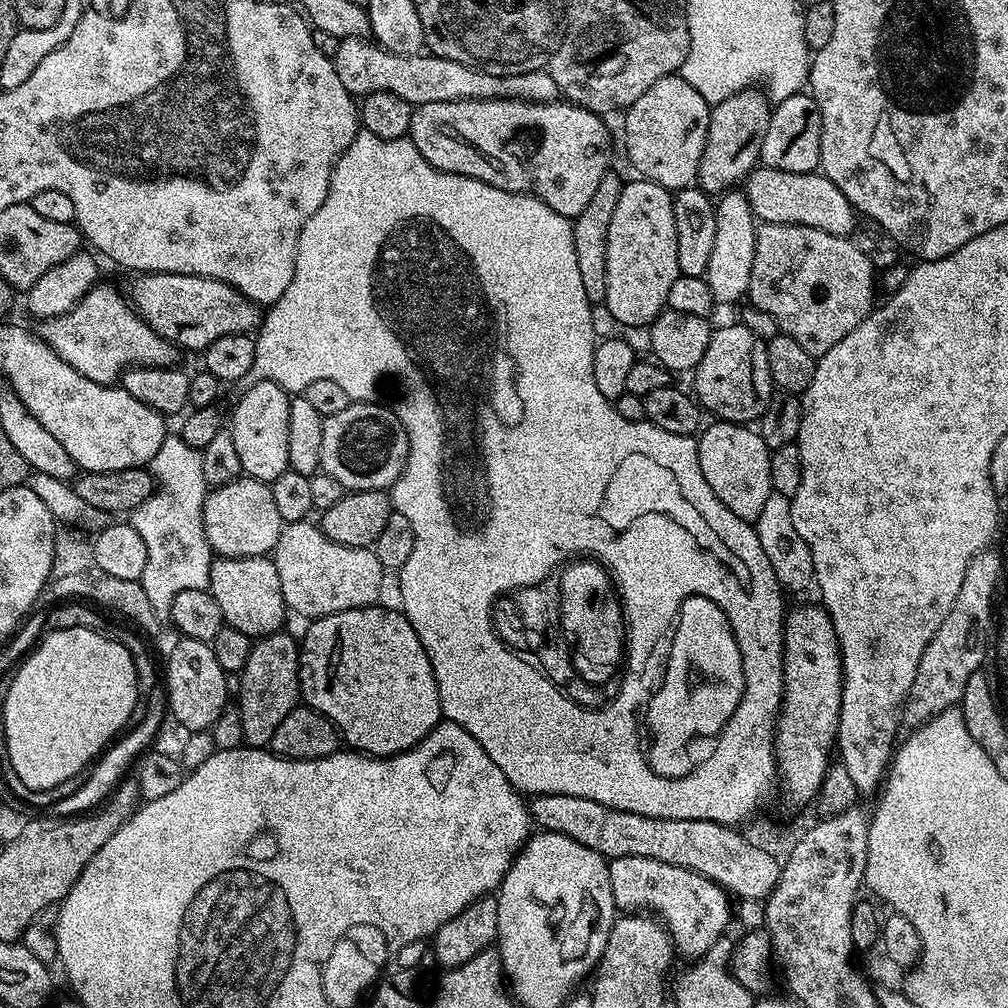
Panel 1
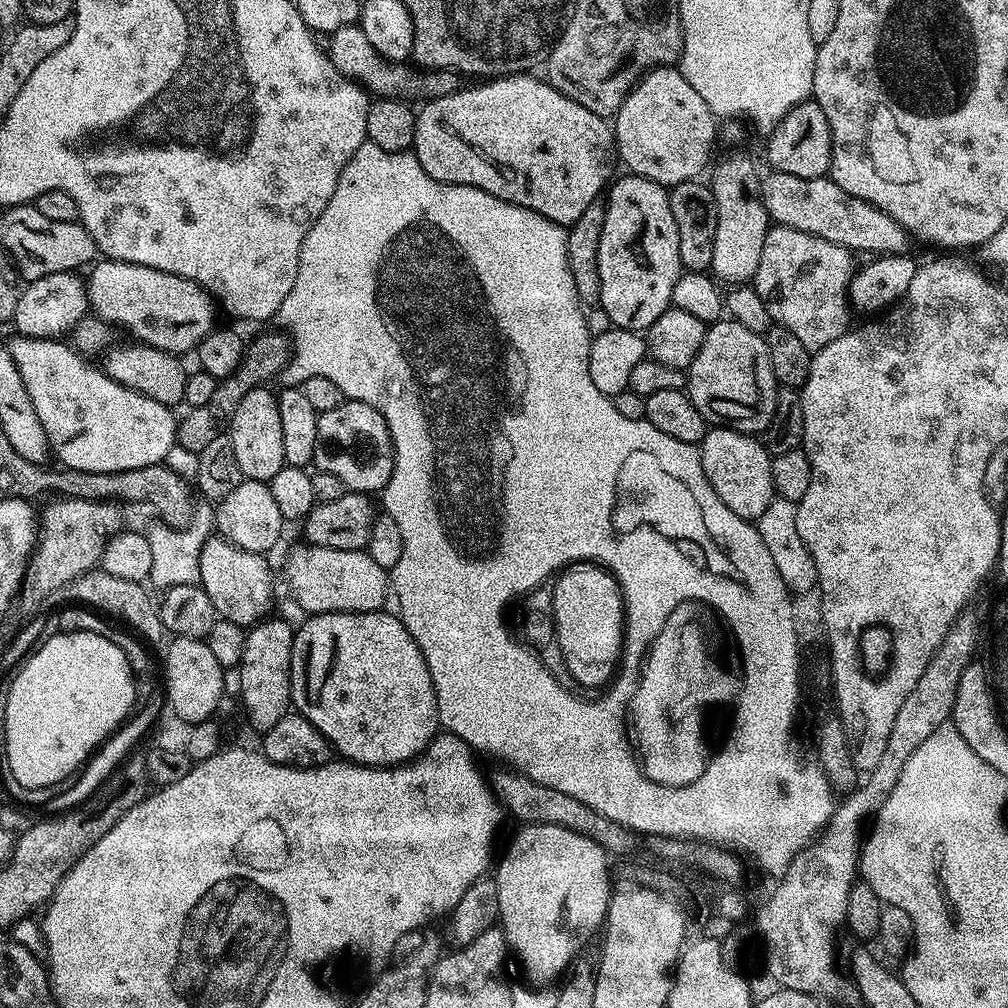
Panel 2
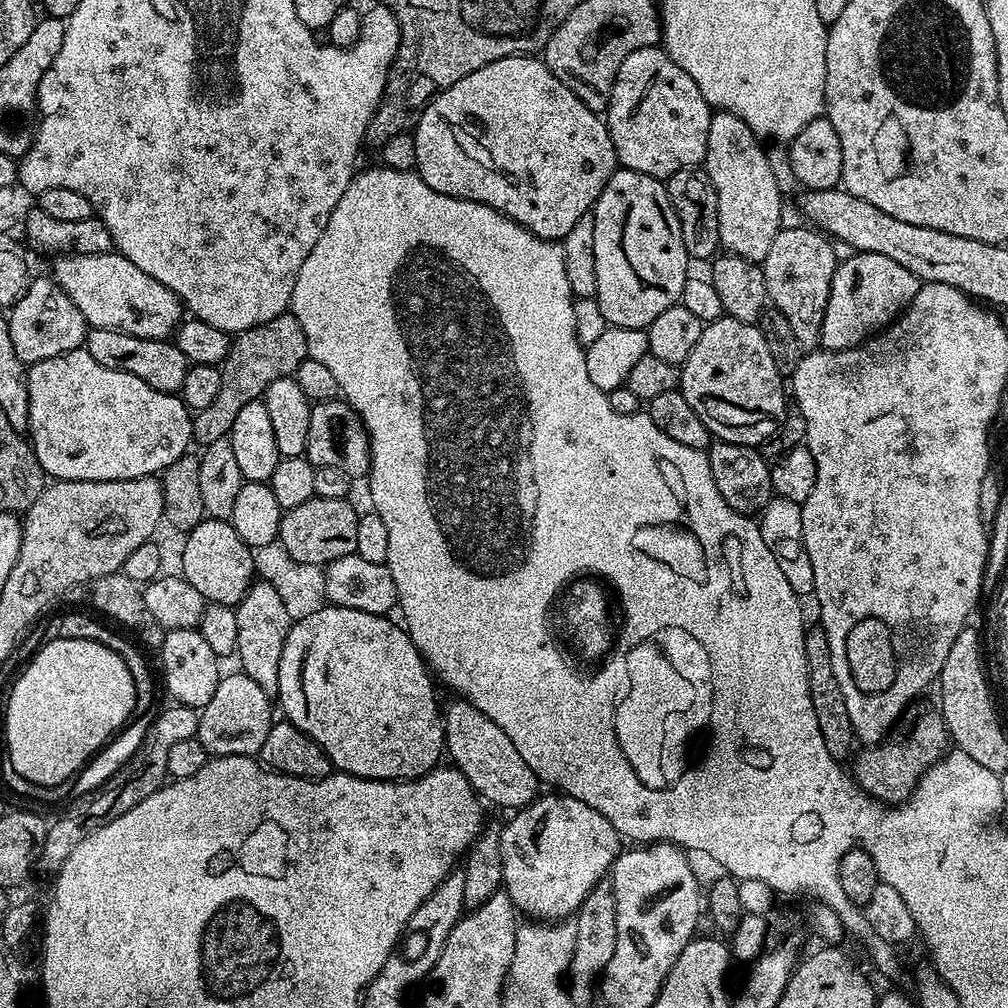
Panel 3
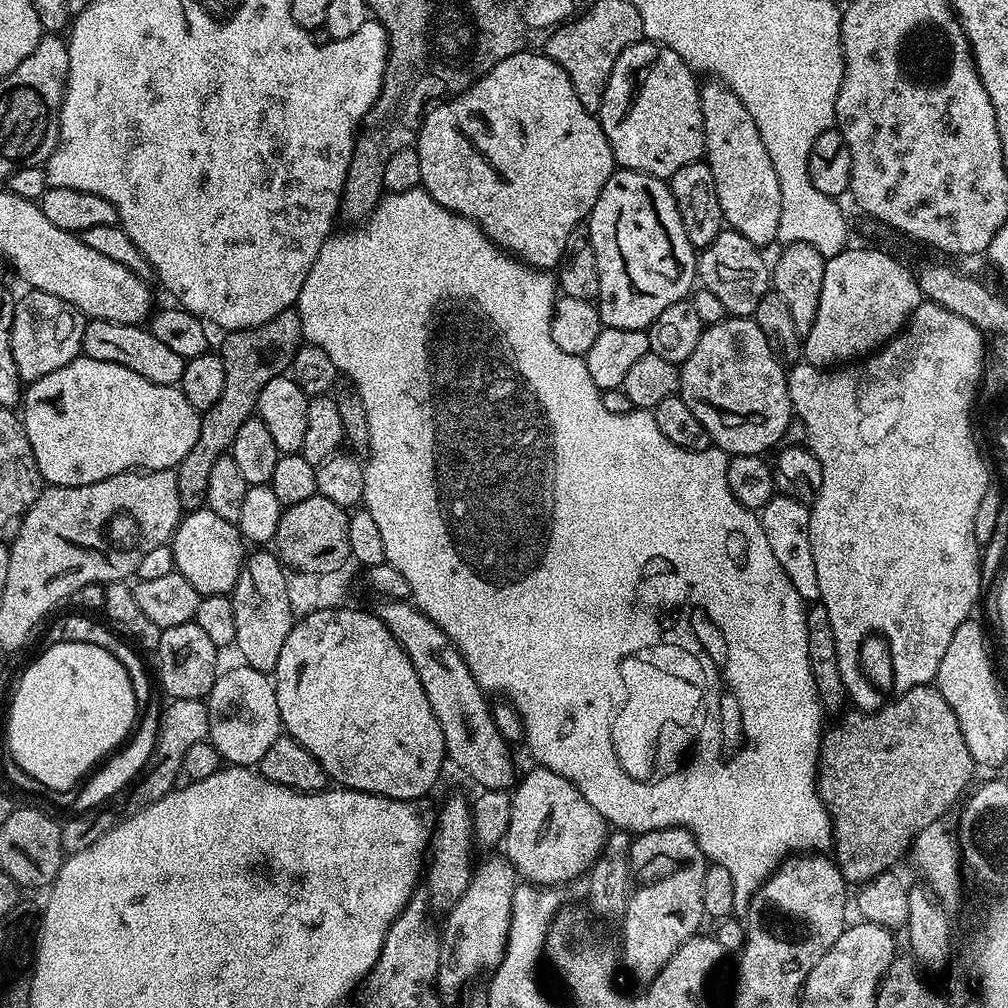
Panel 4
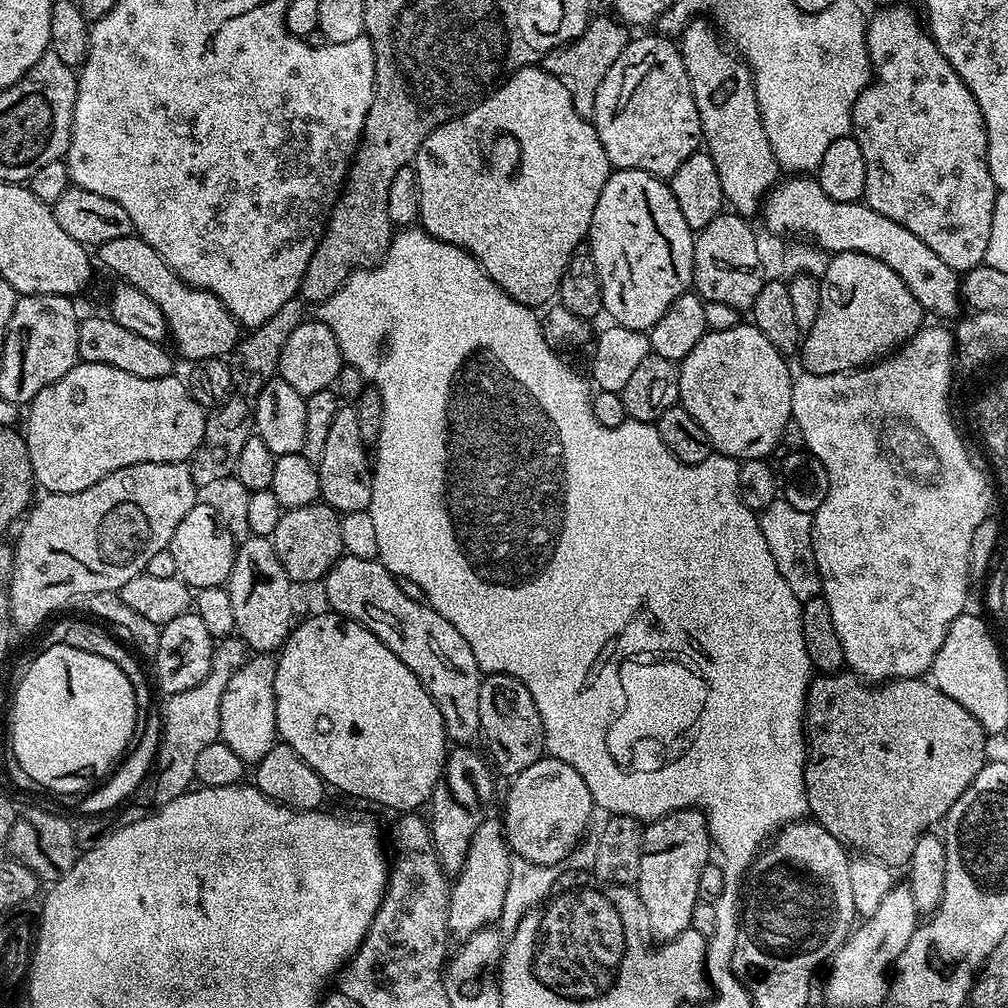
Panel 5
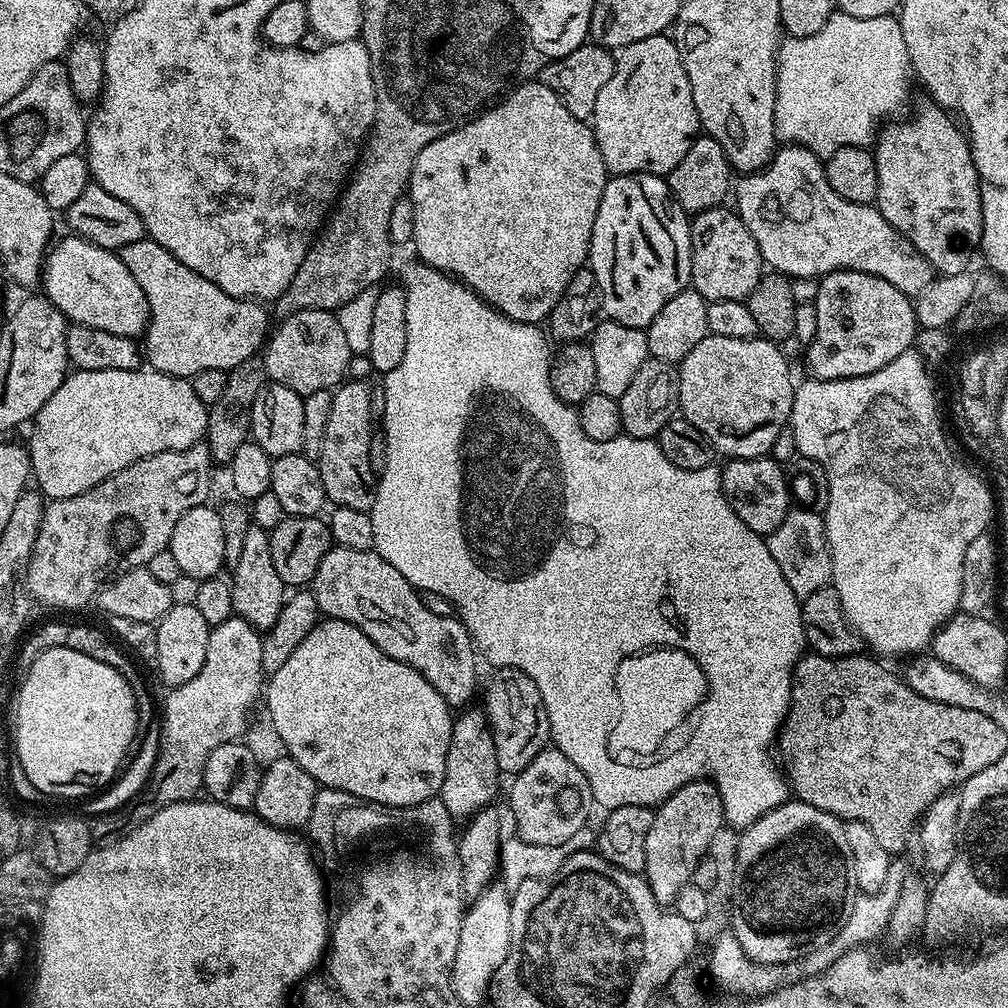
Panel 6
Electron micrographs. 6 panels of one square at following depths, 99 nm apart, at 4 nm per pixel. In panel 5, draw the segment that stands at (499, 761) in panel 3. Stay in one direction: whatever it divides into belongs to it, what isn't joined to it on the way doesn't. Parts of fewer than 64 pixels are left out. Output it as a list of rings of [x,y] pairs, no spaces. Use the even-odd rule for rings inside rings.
[[[345,554],[324,577],[323,584],[331,611],[366,626],[366,630],[370,630],[379,640],[386,642],[386,646],[390,646],[390,650],[394,650],[394,654],[398,654],[398,658],[402,658],[402,662],[410,666],[410,670],[418,678],[418,682],[422,682],[430,698],[434,698],[442,714],[449,741],[456,746],[471,745],[472,739],[481,735],[478,698],[483,675],[466,638],[427,603],[419,604],[409,599],[407,594],[402,594],[399,579],[387,572],[379,559],[367,560]]]

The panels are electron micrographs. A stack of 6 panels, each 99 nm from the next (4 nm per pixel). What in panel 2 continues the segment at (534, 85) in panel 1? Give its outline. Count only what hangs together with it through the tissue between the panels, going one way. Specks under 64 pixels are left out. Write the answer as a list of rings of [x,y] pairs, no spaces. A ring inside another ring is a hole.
[[[359,23],[342,26],[342,30],[331,33],[330,46],[327,50],[330,62],[343,76],[351,78],[357,85],[365,84],[376,98],[409,98],[408,96],[424,96],[425,101],[437,100],[446,94],[455,92],[458,87],[458,76],[454,72],[431,73],[422,78],[412,76],[413,69],[400,62],[389,62],[370,46],[366,34]]]

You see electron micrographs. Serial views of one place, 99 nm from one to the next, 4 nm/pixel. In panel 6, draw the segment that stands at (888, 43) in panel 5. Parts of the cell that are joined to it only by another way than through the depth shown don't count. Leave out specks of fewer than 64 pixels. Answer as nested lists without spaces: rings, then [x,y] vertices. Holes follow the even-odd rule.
[[[928,102],[925,108],[918,109],[909,120],[899,120],[892,122],[897,122],[897,124],[889,123],[887,126],[881,127],[874,141],[874,155],[876,158],[876,169],[878,170],[878,194],[874,201],[874,207],[882,214],[882,218],[886,218],[886,222],[890,222],[890,226],[894,226],[894,230],[898,230],[903,234],[932,263],[933,269],[937,273],[953,276],[969,267],[968,263],[972,260],[972,251],[975,253],[979,249],[980,235],[984,229],[982,226],[982,198],[980,197],[982,181],[978,170],[974,166],[974,158],[968,145],[967,135],[963,127],[935,102]]]

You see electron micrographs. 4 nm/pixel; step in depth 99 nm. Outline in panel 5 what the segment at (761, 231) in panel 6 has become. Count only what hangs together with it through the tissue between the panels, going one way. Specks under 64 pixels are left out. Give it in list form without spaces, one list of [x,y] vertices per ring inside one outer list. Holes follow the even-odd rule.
[[[792,174],[784,179],[768,193],[762,204],[764,224],[774,235],[809,236],[813,240],[809,241],[817,249],[829,254],[857,252],[870,255],[890,266],[902,278],[925,313],[937,312],[940,316],[954,316],[953,318],[961,315],[961,273],[946,266],[946,262],[942,262],[942,258],[938,258],[938,254],[934,254],[934,250],[930,250],[922,238],[910,234],[904,224],[880,216],[864,202],[834,202],[834,198],[824,193],[819,180],[811,175]]]

